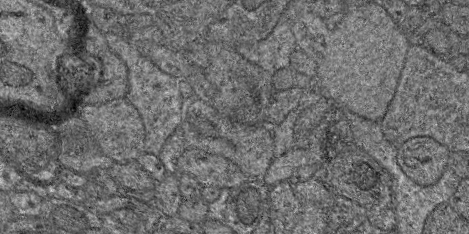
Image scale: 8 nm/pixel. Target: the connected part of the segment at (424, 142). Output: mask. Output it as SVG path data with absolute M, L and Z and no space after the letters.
M428 136L408 139L398 147L397 162L405 175L420 186L435 184L448 168L450 150Z

